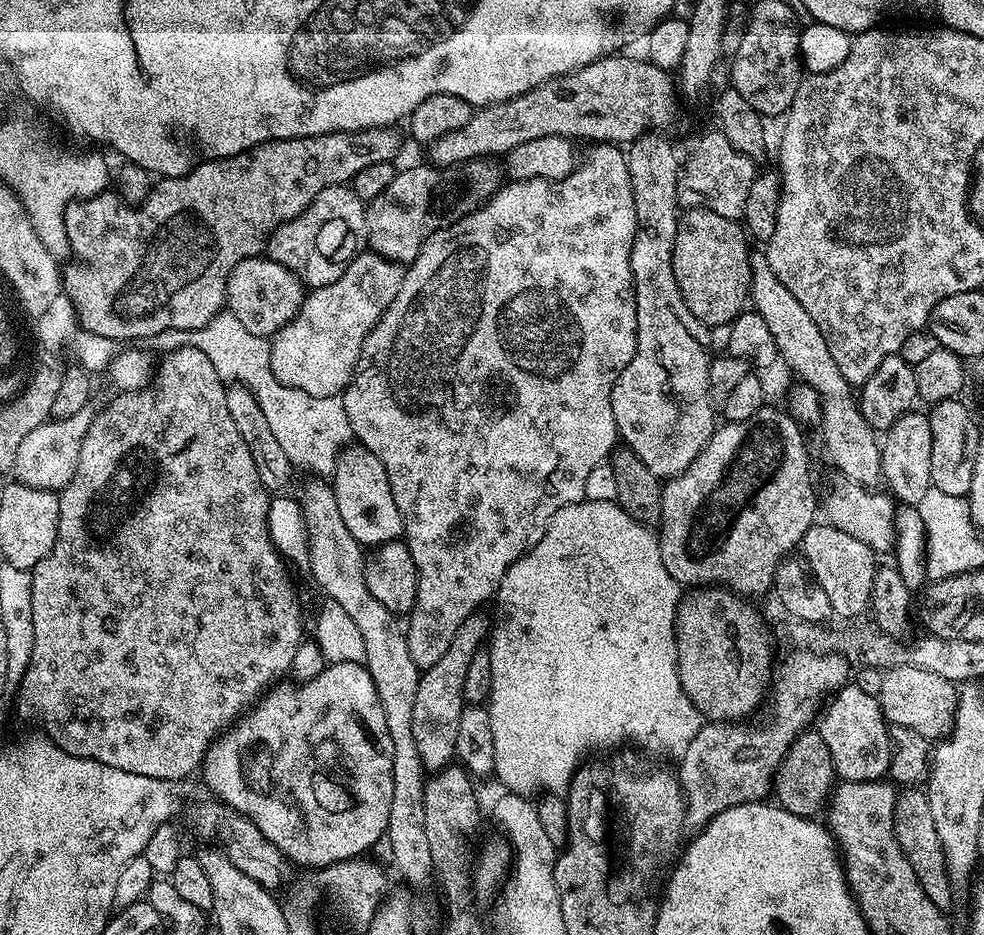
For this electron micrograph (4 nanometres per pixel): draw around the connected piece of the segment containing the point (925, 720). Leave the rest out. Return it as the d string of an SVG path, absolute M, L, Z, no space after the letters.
M897 664L884 672L878 699L889 725L907 726L909 730L918 730L918 734L929 738L944 738L955 722L957 697L957 685L942 678L942 674L918 666Z

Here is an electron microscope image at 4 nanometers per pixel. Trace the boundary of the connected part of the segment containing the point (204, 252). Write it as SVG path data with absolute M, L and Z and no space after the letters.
M395 127L367 128L357 132L331 132L321 136L303 136L302 138L286 138L285 140L268 140L250 149L249 152L239 152L221 160L206 160L193 168L184 176L166 176L155 181L152 193L143 200L139 206L122 202L115 191L105 190L97 196L90 196L87 200L74 200L66 206L64 211L64 225L66 238L71 255L80 259L80 264L72 264L63 269L62 277L68 282L68 292L72 292L73 299L80 305L80 315L84 318L83 331L89 337L97 332L103 332L106 342L113 340L128 340L124 342L144 342L147 336L160 336L163 332L185 332L191 334L200 328L205 328L213 318L225 307L228 298L228 279L234 266L251 256L261 255L272 239L272 233L287 220L298 218L314 202L322 190L335 184L348 184L355 176L362 174L366 166L378 166L378 162L392 162L400 152L400 136Z

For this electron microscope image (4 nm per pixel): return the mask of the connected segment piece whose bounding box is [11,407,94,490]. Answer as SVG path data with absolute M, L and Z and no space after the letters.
M86 407L70 418L50 418L42 426L38 426L38 430L30 430L30 434L26 434L26 442L22 442L18 450L18 458L11 466L11 471L16 472L15 479L26 486L53 490L67 484L78 466L82 442L90 430L93 419L93 409Z

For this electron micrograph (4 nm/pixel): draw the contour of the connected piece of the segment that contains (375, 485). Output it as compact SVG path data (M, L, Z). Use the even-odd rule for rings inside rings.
M363 446L345 448L330 477L330 487L347 529L361 546L379 546L403 537L404 519L398 510L398 502L394 502L394 490L390 488L386 466L382 466L373 452Z

